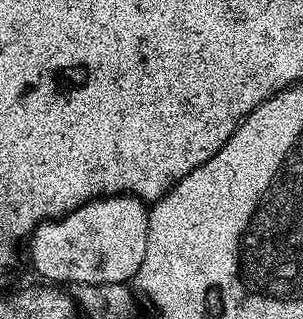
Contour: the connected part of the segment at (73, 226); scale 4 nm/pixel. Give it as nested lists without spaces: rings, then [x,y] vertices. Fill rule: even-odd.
[[[113,194],[103,198],[94,198],[74,212],[62,218],[53,218],[36,227],[27,239],[28,258],[32,266],[41,274],[41,279],[52,284],[68,284],[76,286],[86,284],[114,284],[115,282],[131,283],[136,273],[145,269],[142,260],[146,255],[146,240],[149,207],[141,199],[130,194]]]

